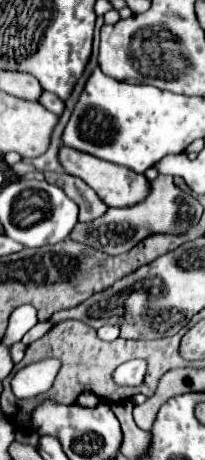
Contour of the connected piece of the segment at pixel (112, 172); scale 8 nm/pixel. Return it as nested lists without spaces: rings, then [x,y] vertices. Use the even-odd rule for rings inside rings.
[[[61,146],[59,148],[59,162],[67,174],[77,176],[87,186],[91,186],[107,206],[133,206],[133,204],[145,200],[149,194],[149,180],[143,174],[137,174],[137,172],[133,172],[125,166],[119,166],[119,164],[113,164],[113,162],[105,162],[101,158],[79,152],[75,148]]]

